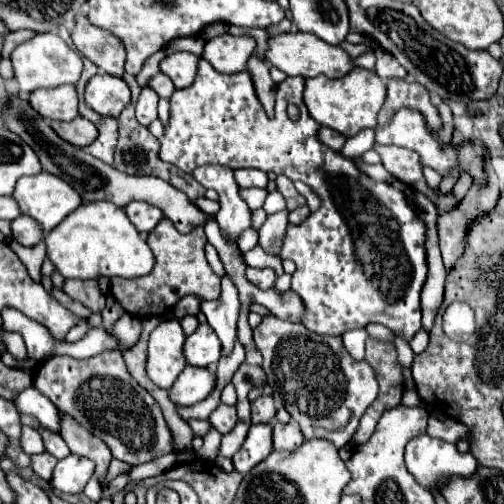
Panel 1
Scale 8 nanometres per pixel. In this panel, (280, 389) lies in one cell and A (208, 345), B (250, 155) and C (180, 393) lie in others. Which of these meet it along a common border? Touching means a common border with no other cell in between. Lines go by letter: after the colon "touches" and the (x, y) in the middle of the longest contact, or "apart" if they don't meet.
A: apart
B: touches (319, 333)
C: apart

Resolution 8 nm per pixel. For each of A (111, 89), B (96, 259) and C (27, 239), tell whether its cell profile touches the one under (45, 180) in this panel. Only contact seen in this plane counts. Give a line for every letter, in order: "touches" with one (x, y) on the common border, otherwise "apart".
A: apart
B: touches (63, 218)
C: touches (36, 220)

